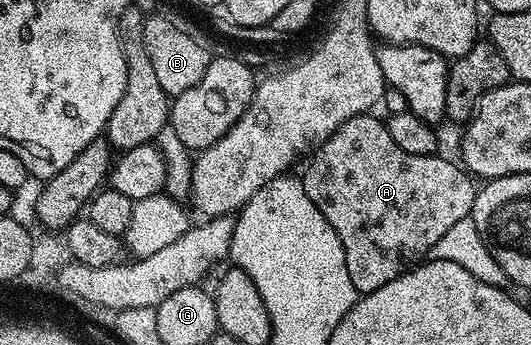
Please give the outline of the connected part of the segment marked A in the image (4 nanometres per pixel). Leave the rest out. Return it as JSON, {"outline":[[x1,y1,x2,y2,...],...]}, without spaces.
{"outline":[[376,115,346,119,346,123,342,123,342,127,338,127,338,131,311,154,312,162,302,173,306,195,314,199,314,207,326,215,338,239,342,239,350,283,354,283,360,295,390,283,390,279,400,276,413,263,427,258,430,249,454,223,470,216,478,188,477,182,447,156,427,157,402,151,402,147,390,139,387,124,372,116]]}

